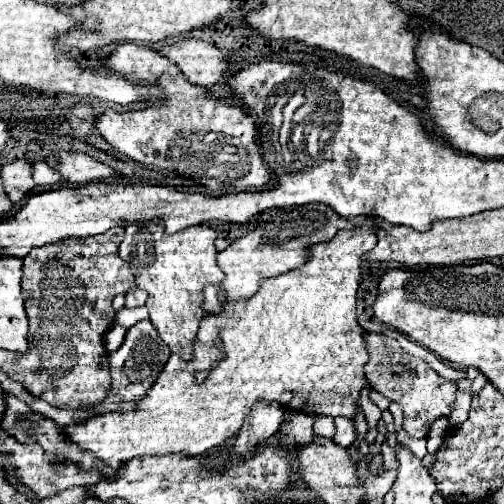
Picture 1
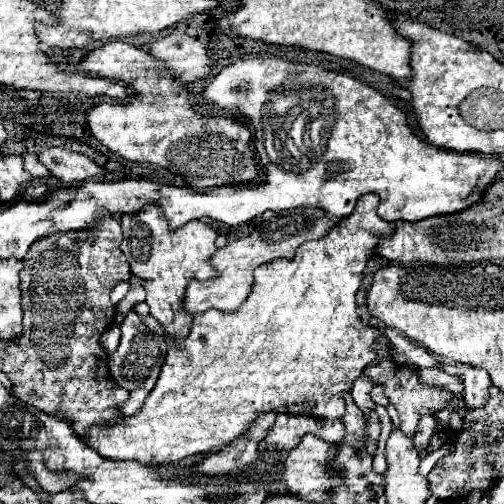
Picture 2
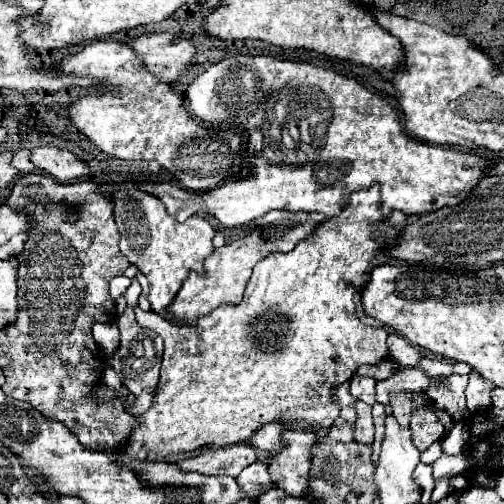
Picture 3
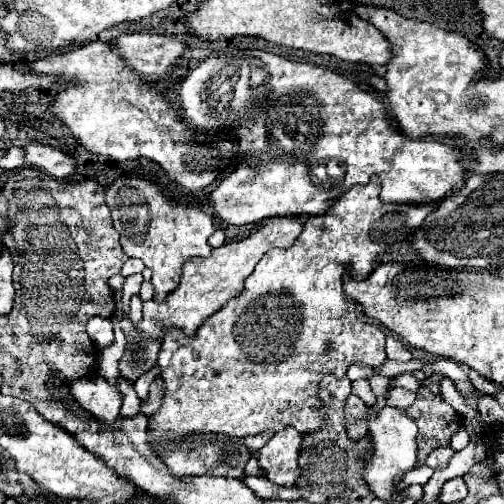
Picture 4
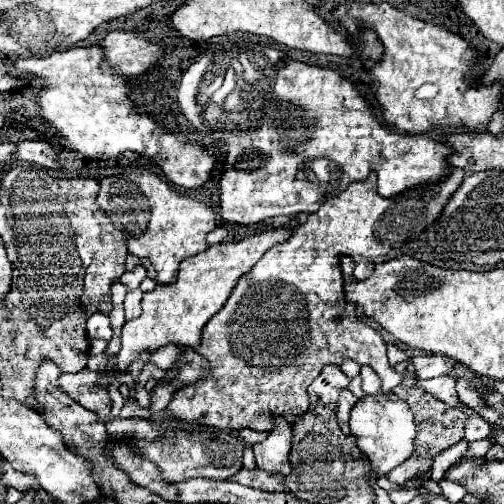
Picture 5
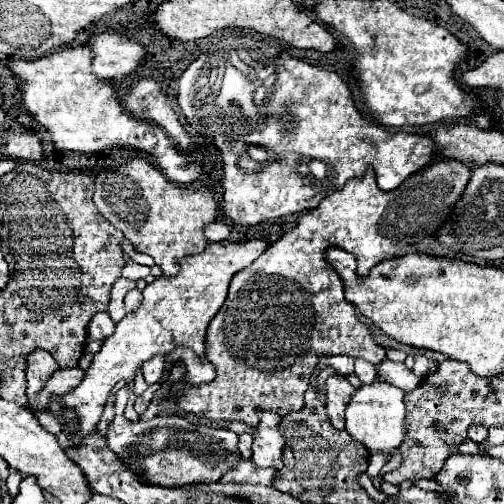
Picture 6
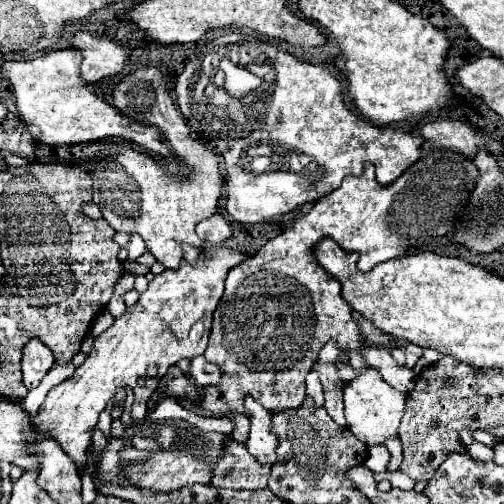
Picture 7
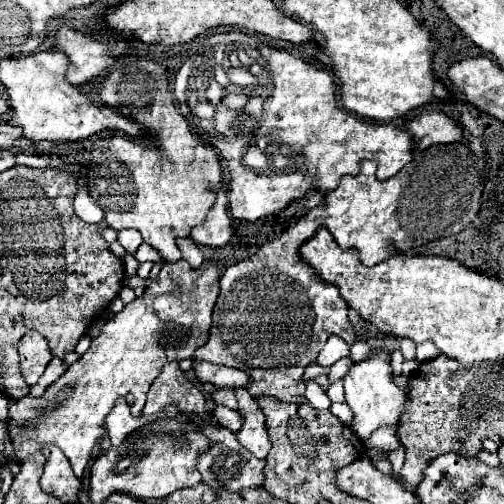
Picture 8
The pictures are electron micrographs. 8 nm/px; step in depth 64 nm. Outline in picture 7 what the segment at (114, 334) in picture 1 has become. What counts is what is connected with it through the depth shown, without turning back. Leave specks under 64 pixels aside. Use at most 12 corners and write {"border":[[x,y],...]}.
{"border":[[100,312],[90,328],[90,336],[96,338],[114,324],[110,312]]}

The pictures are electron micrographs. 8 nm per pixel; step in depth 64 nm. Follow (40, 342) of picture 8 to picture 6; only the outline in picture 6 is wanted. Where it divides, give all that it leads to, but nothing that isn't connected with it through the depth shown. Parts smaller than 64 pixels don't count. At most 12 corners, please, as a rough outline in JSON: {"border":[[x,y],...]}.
{"border":[[48,352],[28,356],[28,398],[38,408],[38,392],[60,366]]}

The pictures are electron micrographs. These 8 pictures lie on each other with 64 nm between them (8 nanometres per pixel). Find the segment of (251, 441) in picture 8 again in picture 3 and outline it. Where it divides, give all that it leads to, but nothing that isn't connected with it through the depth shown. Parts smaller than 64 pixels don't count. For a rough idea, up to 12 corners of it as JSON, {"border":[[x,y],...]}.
{"border":[[288,430],[268,464],[272,482],[308,498],[314,432]]}

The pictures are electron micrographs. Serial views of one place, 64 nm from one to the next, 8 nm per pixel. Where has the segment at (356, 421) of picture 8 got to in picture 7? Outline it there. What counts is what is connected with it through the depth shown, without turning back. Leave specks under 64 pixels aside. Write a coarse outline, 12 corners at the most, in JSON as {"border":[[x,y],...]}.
{"border":[[368,368],[344,390],[346,428],[366,446],[398,438],[406,396]]}

